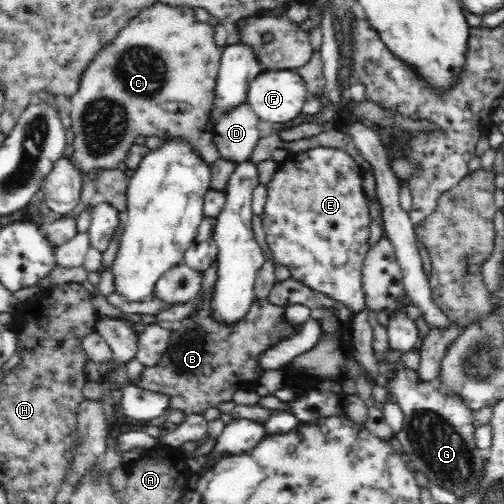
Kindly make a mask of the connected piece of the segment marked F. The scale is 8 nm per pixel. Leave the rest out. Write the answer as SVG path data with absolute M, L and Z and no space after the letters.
M271 70L260 72L252 80L247 103L259 120L283 123L299 116L309 97L296 70Z

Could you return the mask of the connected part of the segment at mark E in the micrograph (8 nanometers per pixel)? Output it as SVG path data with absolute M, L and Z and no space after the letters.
M314 148L310 152L300 152L298 154L289 153L287 159L280 162L279 167L273 174L272 179L266 187L266 202L263 207L263 212L260 214L263 220L263 229L266 233L266 242L271 251L272 257L278 264L286 266L290 271L291 278L299 280L304 285L316 292L325 294L332 300L342 302L348 309L360 313L366 306L365 304L365 292L363 286L361 285L361 270L364 266L364 261L370 248L370 215L368 215L368 200L363 189L362 184L362 168L342 150L334 150L334 148Z

